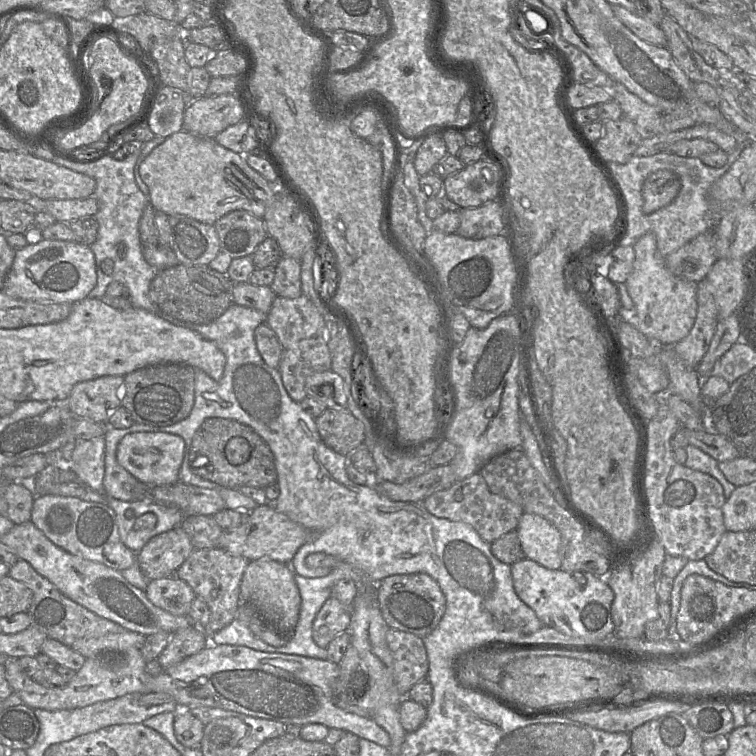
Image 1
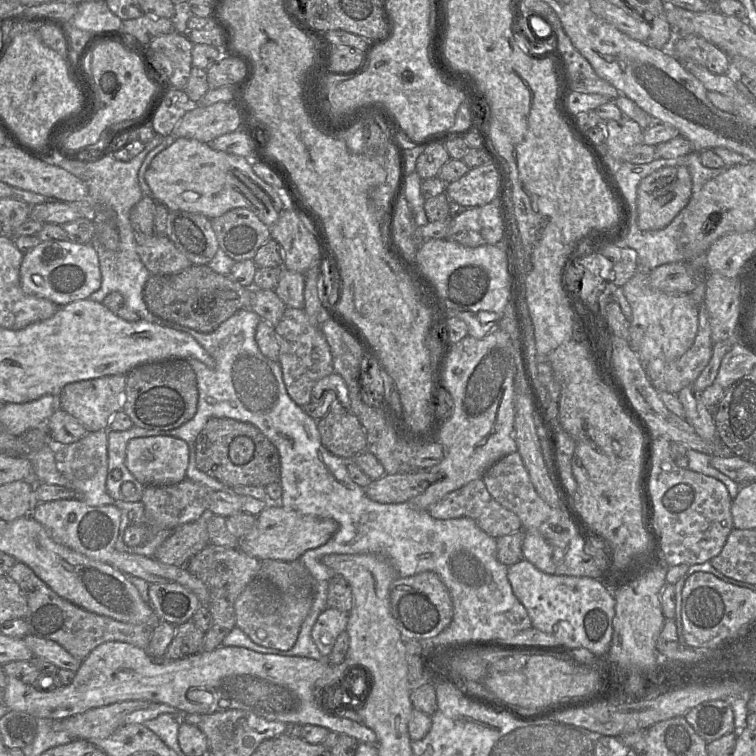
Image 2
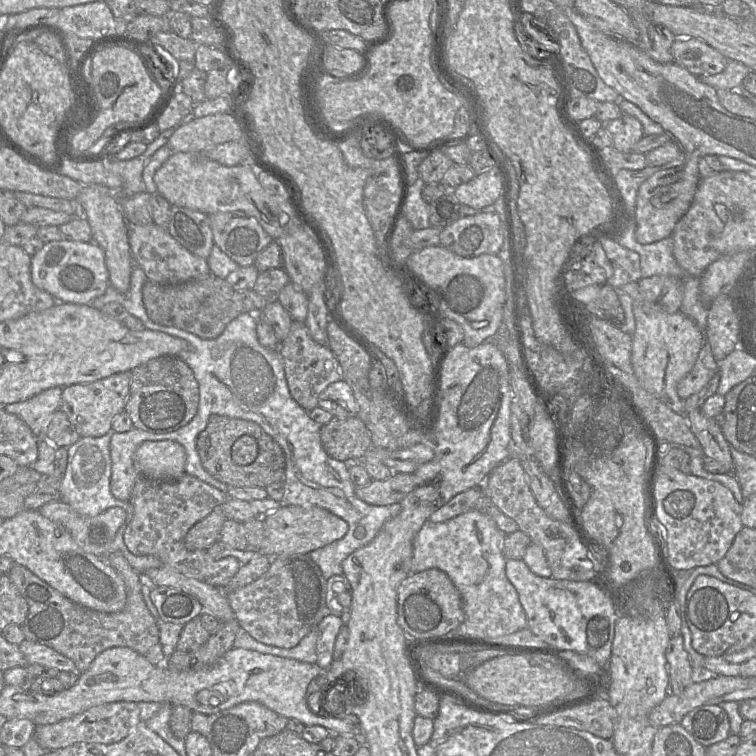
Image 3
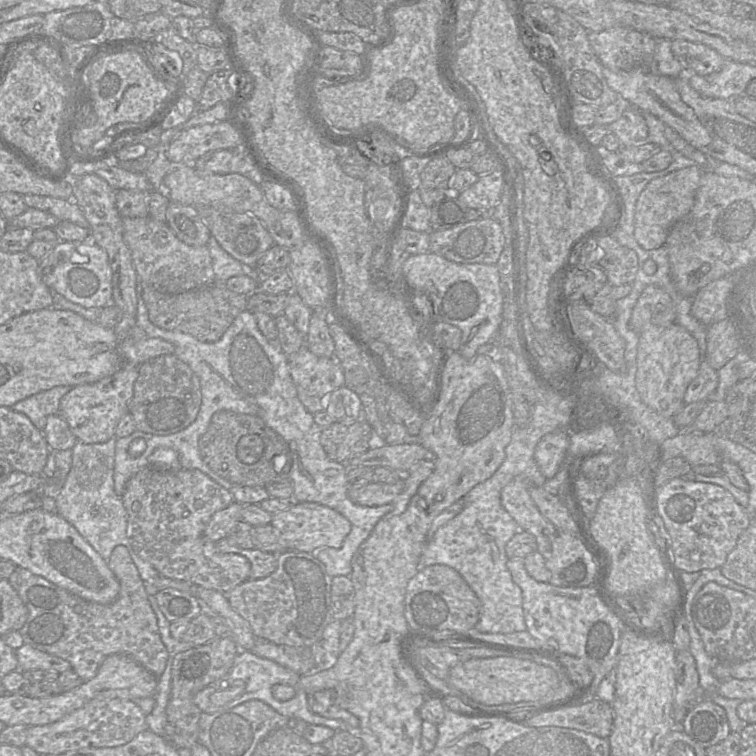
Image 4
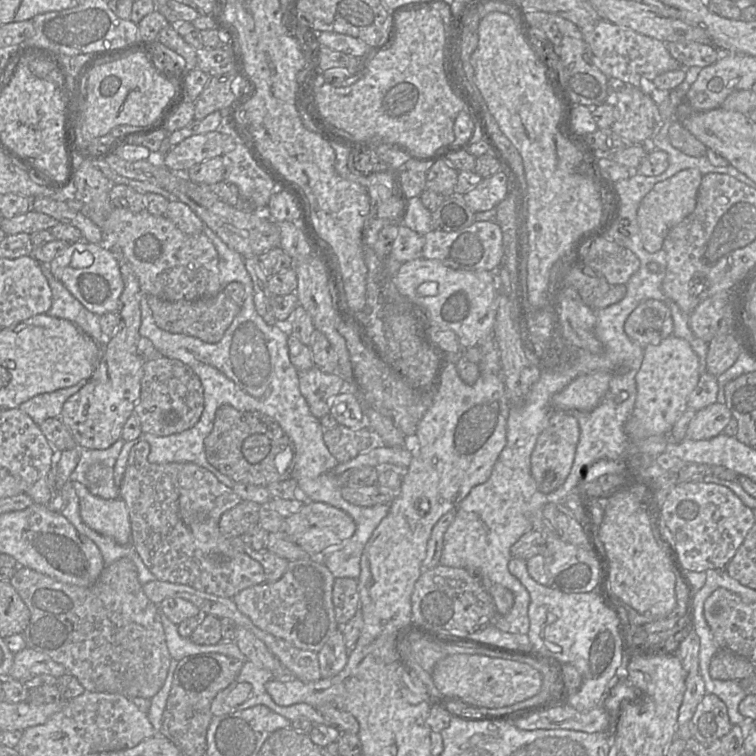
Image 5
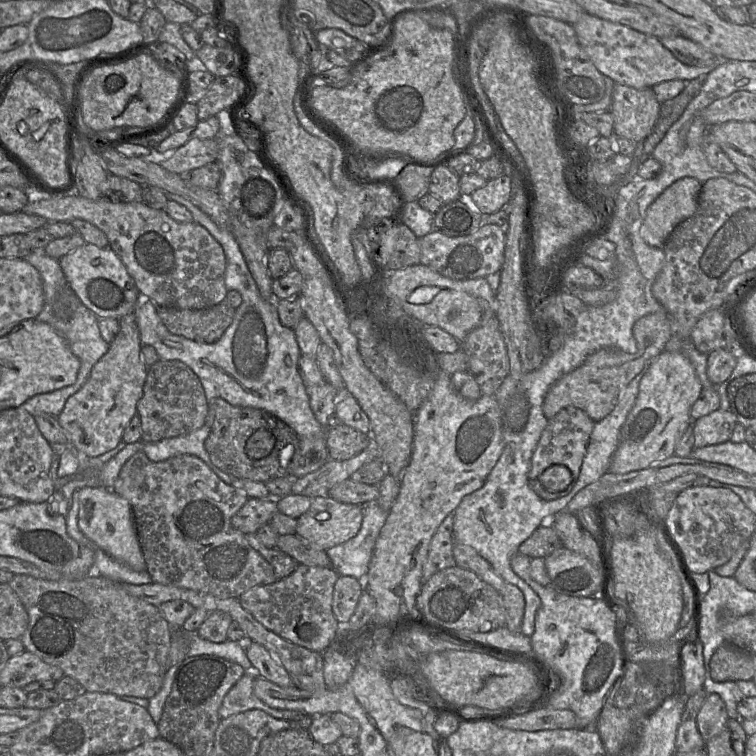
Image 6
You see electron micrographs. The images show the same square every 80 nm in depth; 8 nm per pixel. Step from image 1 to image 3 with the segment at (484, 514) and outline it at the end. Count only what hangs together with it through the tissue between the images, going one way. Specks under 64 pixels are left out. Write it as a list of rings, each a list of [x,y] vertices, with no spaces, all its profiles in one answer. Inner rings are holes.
[[[478,486],[455,495],[449,502],[433,512],[429,520],[441,523],[471,510],[488,515],[506,535],[519,529],[516,521],[505,515]]]

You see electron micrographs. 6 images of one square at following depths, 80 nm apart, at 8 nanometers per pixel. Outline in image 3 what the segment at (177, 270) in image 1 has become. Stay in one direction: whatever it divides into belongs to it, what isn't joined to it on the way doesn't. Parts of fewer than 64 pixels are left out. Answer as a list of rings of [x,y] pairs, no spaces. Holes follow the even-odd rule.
[[[212,272],[179,284],[160,284],[147,279],[142,287],[142,300],[148,317],[157,324],[191,332],[203,339],[214,339],[226,325],[242,313],[261,313],[277,296],[266,296],[256,290],[237,290],[226,279]]]

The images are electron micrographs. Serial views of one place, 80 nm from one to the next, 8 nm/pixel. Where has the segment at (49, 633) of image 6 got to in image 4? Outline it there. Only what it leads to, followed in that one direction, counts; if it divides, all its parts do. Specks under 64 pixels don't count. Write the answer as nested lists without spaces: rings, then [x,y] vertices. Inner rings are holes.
[[[124,546],[113,549],[107,564],[120,589],[117,598],[106,605],[85,600],[42,576],[16,567],[7,580],[28,609],[27,620],[19,630],[24,643],[68,661],[83,681],[94,678],[104,660],[114,654],[129,656],[159,678],[165,671],[169,653],[161,640],[143,580]]]

